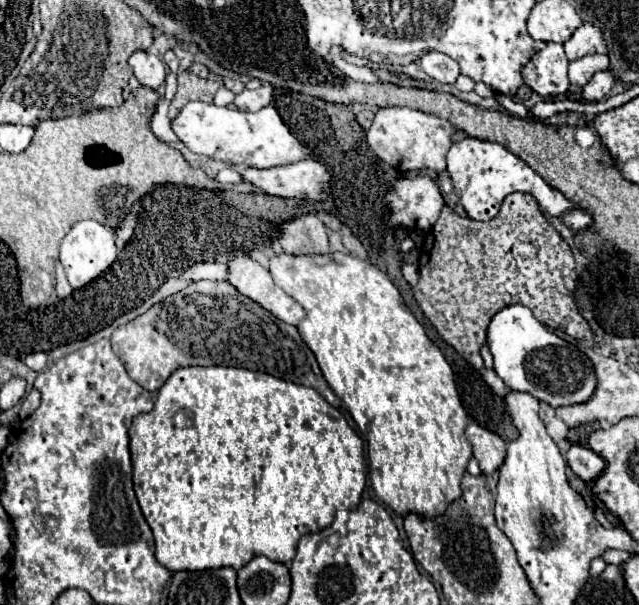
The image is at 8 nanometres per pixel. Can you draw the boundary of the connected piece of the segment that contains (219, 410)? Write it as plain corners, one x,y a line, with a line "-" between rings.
189,366
175,370
169,380
161,386
155,408
147,414
139,414
129,428
129,450
133,462
133,488
141,506
141,512
151,526
155,538
155,558
161,566
171,572
179,570
209,570
209,568
243,568
255,556
267,556
273,562
291,564
297,548
297,540
303,536
301,526
307,532
321,532
329,528
337,508
355,510
365,488
367,465
365,462
364,442
347,424
345,416
323,400
313,388
297,386
293,382
279,380
275,376
253,372
245,368
225,368
225,366

